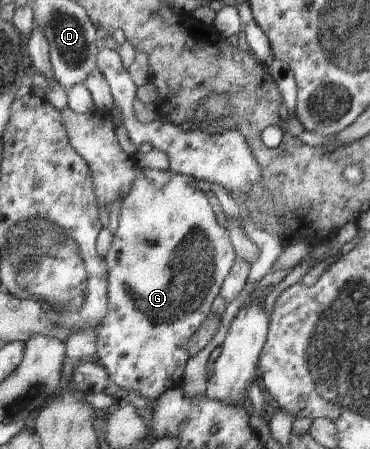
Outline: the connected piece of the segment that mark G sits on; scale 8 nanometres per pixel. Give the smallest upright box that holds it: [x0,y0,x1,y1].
[95,168,238,400]

